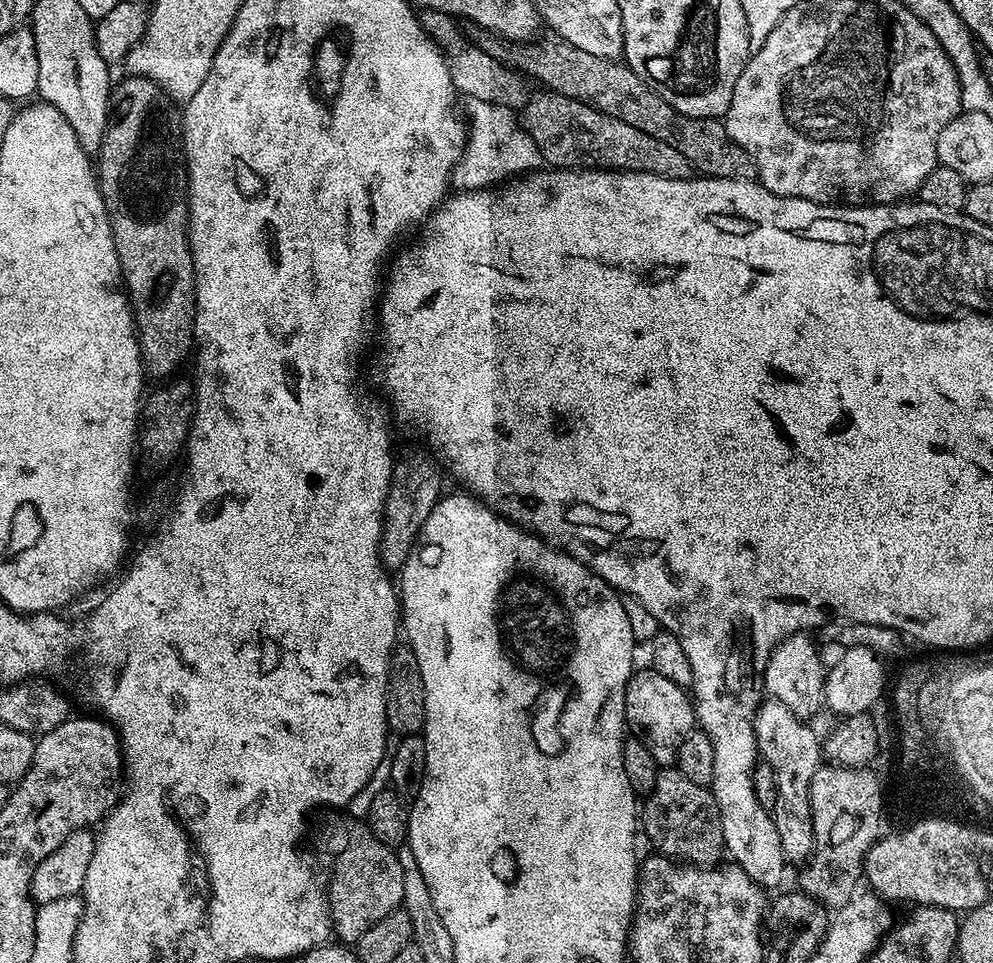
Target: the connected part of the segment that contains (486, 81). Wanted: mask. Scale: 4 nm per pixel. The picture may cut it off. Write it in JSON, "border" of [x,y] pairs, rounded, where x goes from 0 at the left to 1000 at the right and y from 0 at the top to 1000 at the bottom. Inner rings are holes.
{"border":[[[431,10],[426,13],[425,24],[427,34],[443,49],[448,62],[451,63],[455,88],[458,89],[464,101],[471,100],[470,102],[474,105],[484,104],[517,114],[527,113],[528,109],[532,107],[534,103],[533,84],[525,76],[506,65],[505,62],[498,62],[489,51],[483,49],[482,45],[475,43],[474,46],[463,34],[462,27],[464,28],[464,26],[456,18],[450,17],[448,12]]]}

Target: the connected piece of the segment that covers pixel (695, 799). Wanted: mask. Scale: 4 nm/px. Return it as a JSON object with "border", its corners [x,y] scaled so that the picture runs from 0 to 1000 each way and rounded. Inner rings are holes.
{"border":[[[669,795],[664,801],[657,814],[657,823],[647,831],[647,864],[653,867],[652,875],[668,885],[684,886],[710,897],[726,892],[731,882],[725,842],[716,817],[708,818],[703,812],[695,812],[681,795]]]}

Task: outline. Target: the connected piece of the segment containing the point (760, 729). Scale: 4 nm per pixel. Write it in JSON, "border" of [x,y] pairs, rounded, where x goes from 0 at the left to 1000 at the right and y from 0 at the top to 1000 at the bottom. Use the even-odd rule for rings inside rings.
{"border":[[[770,726],[761,736],[759,762],[761,780],[777,796],[781,809],[781,839],[779,850],[783,870],[788,870],[788,883],[795,894],[810,895],[820,884],[818,866],[818,838],[816,837],[816,812],[822,799],[827,796],[827,765],[818,756],[810,756],[811,749],[797,740],[781,726]]]}

